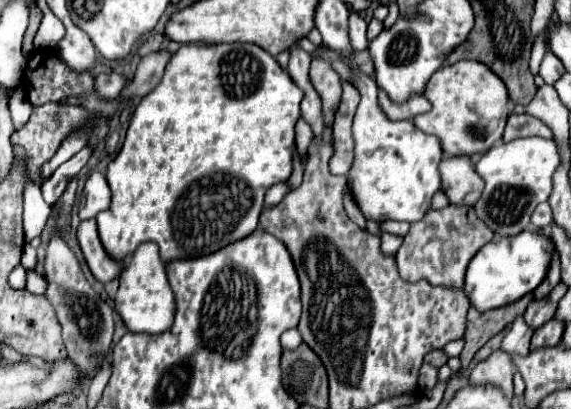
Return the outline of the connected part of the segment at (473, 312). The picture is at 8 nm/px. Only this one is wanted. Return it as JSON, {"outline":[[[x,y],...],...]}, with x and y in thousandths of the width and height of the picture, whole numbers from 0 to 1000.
{"outline":[[[932,716],[893,741],[883,746],[879,756],[862,756],[851,765],[837,765],[837,756],[823,751],[820,765],[820,790],[816,790],[816,814],[809,824],[813,834],[813,853],[806,863],[806,883],[809,883],[809,902],[820,897],[820,888],[827,883],[830,863],[872,809],[879,809],[886,795],[893,795],[900,785],[900,775],[914,770],[925,751],[925,741],[932,736]]]}

